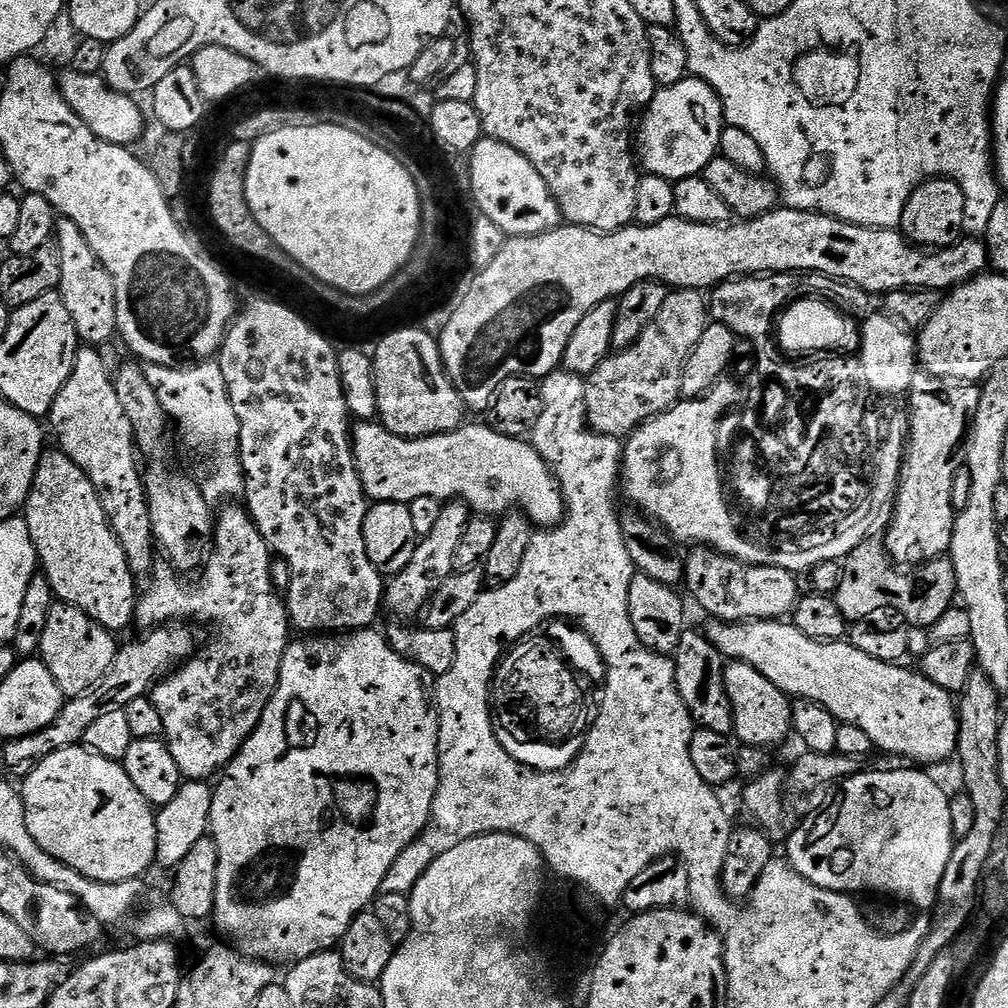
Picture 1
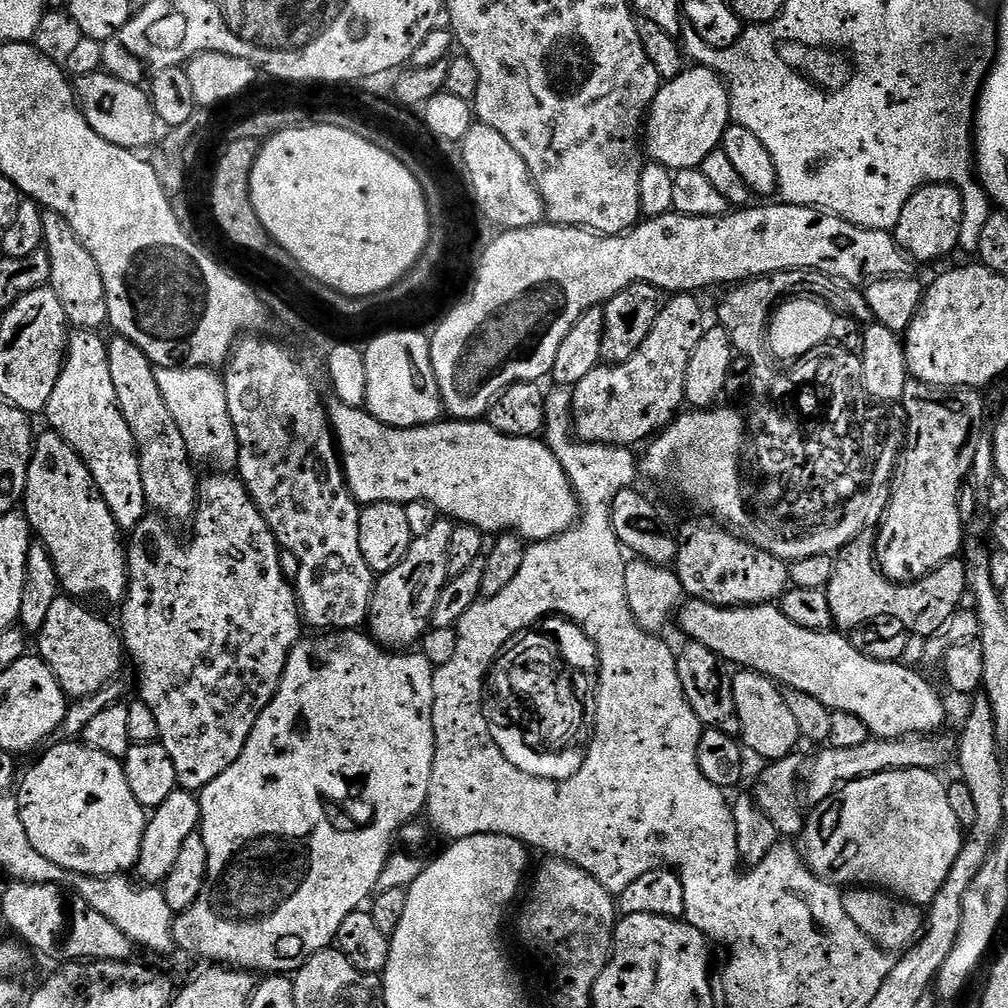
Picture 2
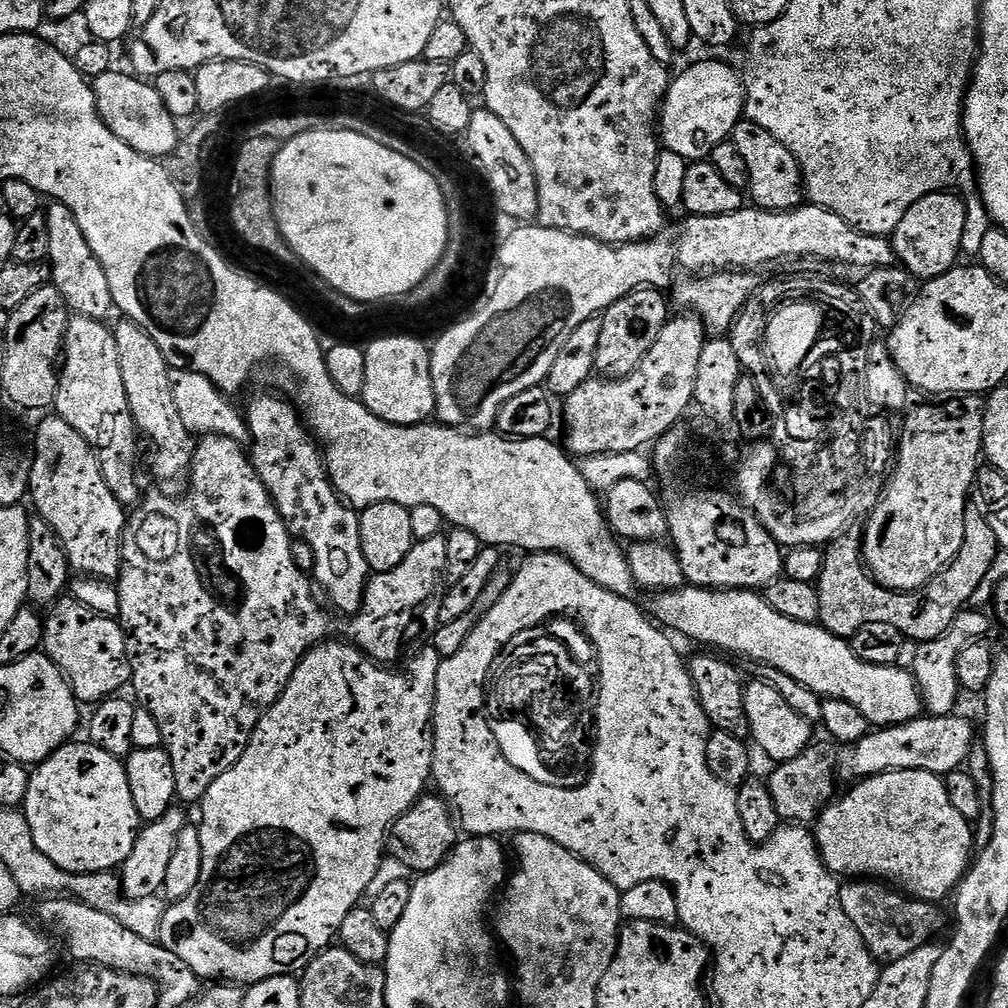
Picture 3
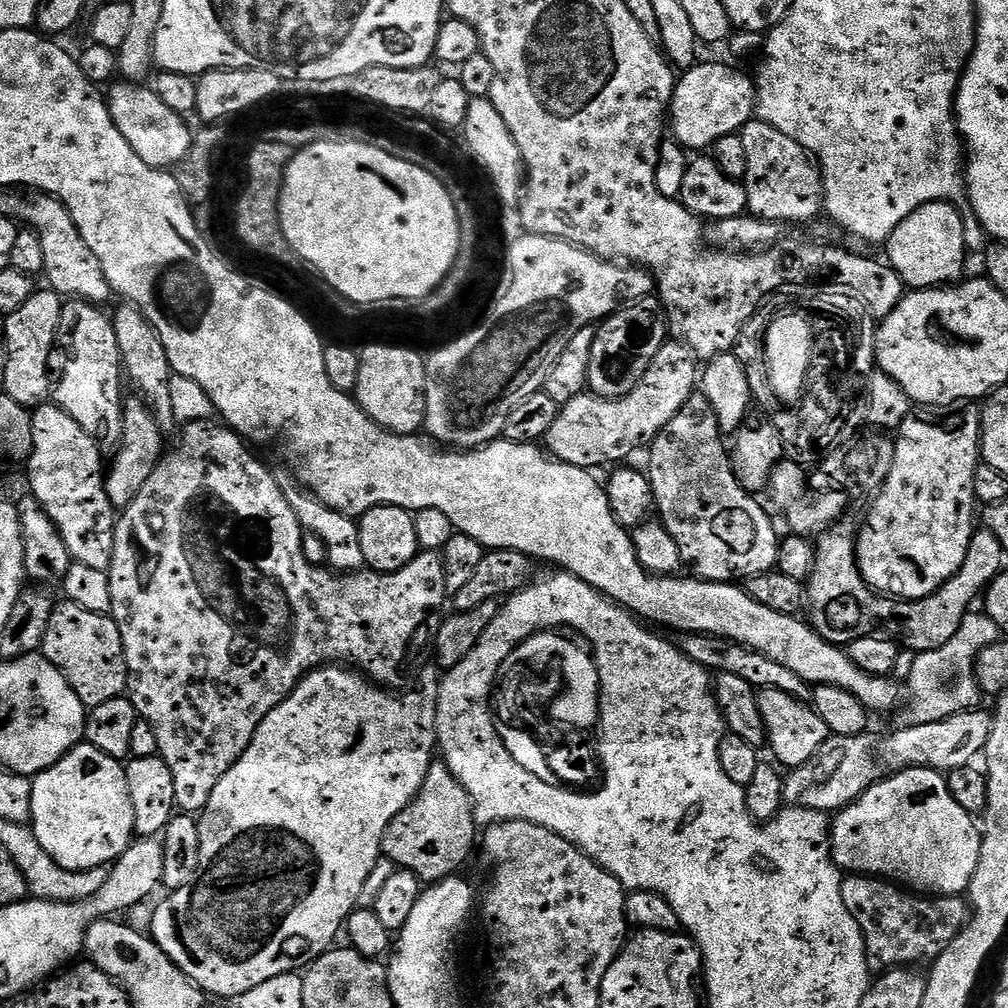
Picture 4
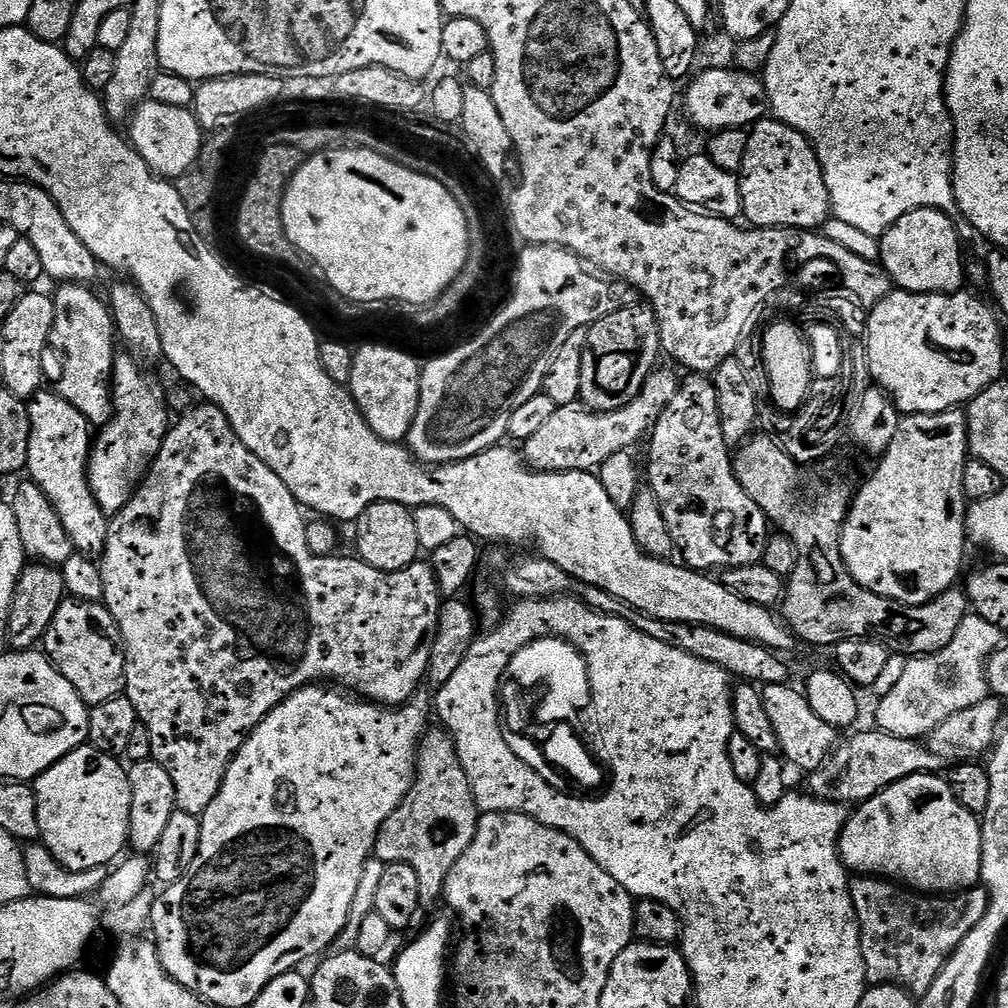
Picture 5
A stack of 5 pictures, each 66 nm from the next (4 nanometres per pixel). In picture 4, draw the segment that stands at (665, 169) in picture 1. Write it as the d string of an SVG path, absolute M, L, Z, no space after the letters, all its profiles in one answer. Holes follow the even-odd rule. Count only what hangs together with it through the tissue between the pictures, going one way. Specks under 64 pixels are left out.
M697 62L677 79L670 105L670 132L685 150L711 149L718 138L739 133L756 116L756 86L751 75L728 64Z

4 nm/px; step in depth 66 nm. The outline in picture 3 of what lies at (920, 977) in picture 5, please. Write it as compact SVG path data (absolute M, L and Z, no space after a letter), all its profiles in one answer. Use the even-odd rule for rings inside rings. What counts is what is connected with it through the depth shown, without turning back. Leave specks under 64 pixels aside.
M852 878L841 883L840 905L881 965L893 964L898 958L906 958L906 954L914 954L914 950L933 943L944 924L944 916L935 903L890 890L887 883L872 878Z

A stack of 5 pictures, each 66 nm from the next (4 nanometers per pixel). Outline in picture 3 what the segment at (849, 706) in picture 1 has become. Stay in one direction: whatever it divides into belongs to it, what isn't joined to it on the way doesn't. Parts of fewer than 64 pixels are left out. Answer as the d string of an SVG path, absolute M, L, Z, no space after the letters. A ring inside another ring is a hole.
M685 586L676 588L672 592L655 593L651 598L653 600L646 604L646 608L661 629L677 637L680 635L688 640L697 640L698 643L708 647L705 649L719 650L733 657L745 656L748 660L756 660L757 665L765 664L774 670L782 670L782 674L790 674L790 678L795 678L818 697L850 702L850 706L855 706L858 710L862 710L862 714L866 714L869 725L905 724L906 721L917 719L921 715L920 688L916 685L916 679L913 678L911 671L890 664L862 662L862 658L854 654L851 643L845 637L835 636L832 632L827 632L823 626L794 622L794 618L778 614L778 610L771 608L764 601L763 595L755 591Z

